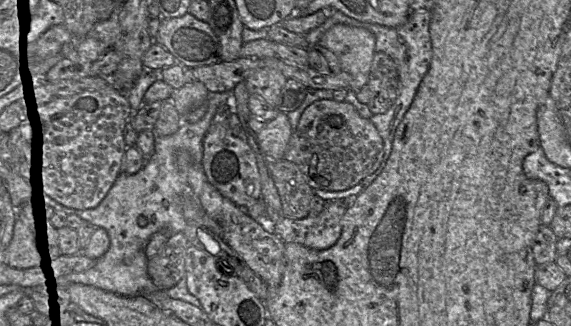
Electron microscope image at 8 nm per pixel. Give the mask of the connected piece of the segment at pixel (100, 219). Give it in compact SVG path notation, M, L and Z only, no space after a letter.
M233 91L212 93L207 101L207 112L196 123L182 118L182 126L169 136L157 136L155 150L146 166L136 174L122 172L110 194L95 208L79 210L63 204L60 199L35 185L35 201L52 205L59 212L77 215L95 227L104 228L110 236L110 248L91 269L67 276L66 283L91 285L122 296L150 294L160 289L148 274L145 247L150 237L161 230L171 234L184 232L188 221L183 215L185 197L190 196L188 171L192 164L202 163L203 139L219 106L226 103Z

